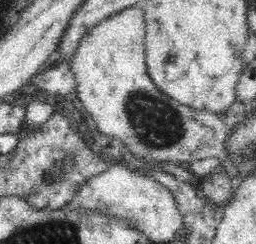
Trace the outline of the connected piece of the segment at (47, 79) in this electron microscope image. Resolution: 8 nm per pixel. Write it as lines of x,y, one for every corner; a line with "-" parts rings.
67,60
44,71
39,71
30,78
28,86
35,90
53,92
53,94
65,94
65,96
73,94
74,79
72,72
68,70

